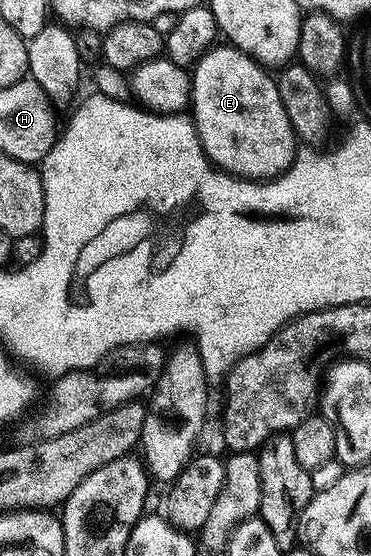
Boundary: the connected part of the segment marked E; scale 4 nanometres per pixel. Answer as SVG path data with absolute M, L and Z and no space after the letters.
M223 45L204 53L190 74L190 117L196 134L213 166L224 173L249 180L278 178L295 160L298 146L288 123L288 113L282 108L276 78L235 45Z

